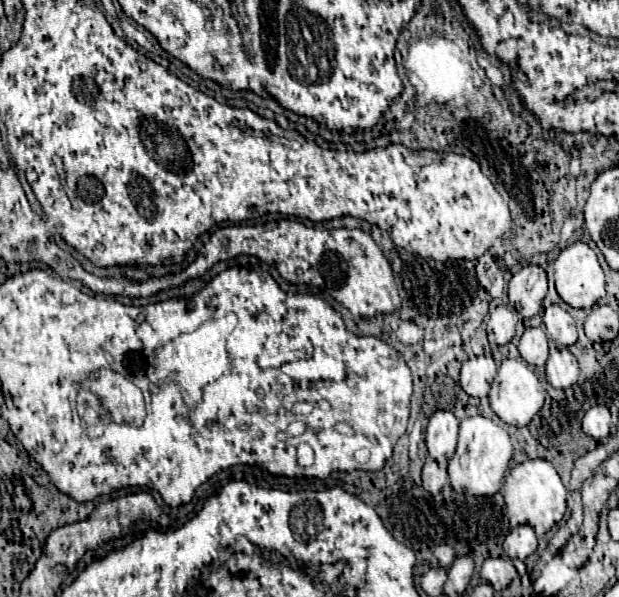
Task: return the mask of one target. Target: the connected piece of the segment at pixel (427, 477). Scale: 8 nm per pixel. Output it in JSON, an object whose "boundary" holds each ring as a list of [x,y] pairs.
{"boundary":[[[427,458],[425,466],[423,466],[423,488],[429,494],[437,494],[443,488],[445,482],[447,482],[447,476],[439,470],[437,462],[431,460],[431,458]]]}

